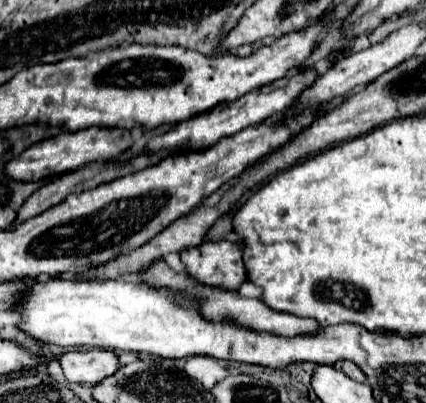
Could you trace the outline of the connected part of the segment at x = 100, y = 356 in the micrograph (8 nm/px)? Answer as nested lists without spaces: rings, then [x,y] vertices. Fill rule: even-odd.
[[[88,349],[88,351],[70,351],[62,355],[60,365],[68,381],[98,385],[104,377],[114,375],[122,365],[114,351]]]

